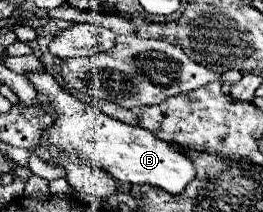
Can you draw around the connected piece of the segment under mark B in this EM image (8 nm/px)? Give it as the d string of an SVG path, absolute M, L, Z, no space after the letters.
M46 72L28 74L28 78L38 92L44 92L50 98L50 104L58 112L56 122L50 126L50 130L46 132L46 138L42 138L40 146L36 148L36 154L42 160L52 162L50 154L42 150L42 144L52 144L66 152L70 150L78 152L86 162L108 170L108 174L112 174L120 182L150 184L170 194L182 194L182 190L194 180L196 168L194 168L194 162L188 158L188 154L176 150L174 146L170 146L170 142L164 142L162 138L158 138L154 130L146 130L146 128L110 118L96 104L82 102L76 96L62 90L60 84L56 86L56 80Z

